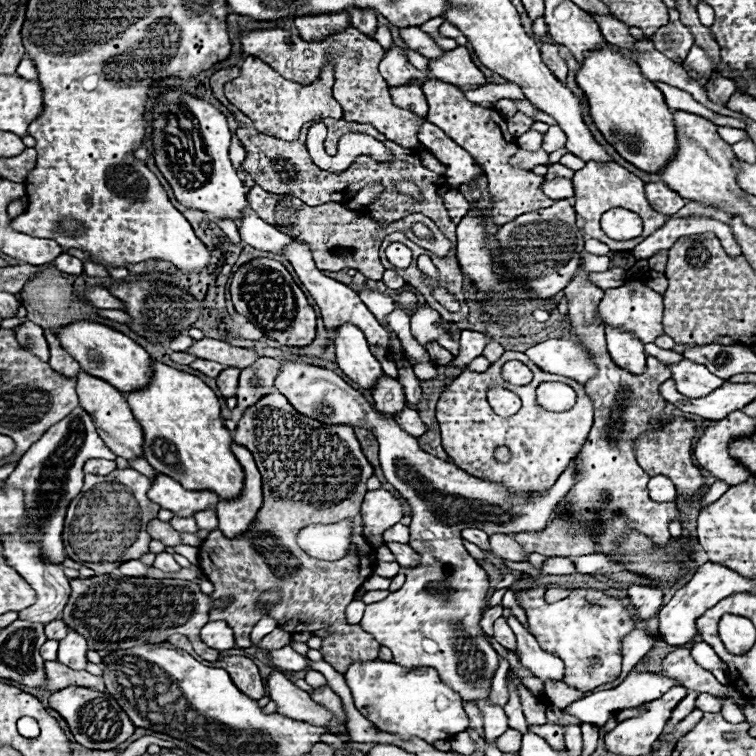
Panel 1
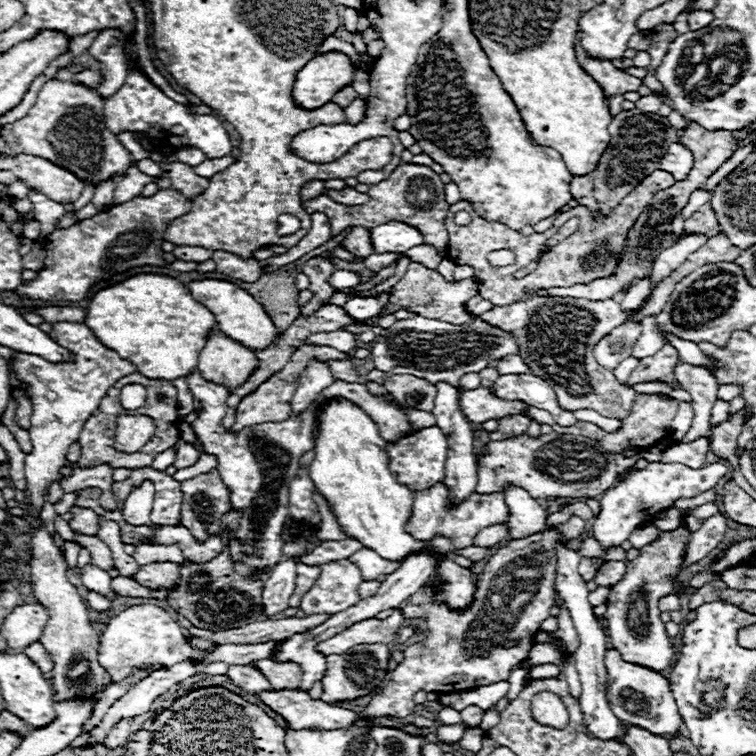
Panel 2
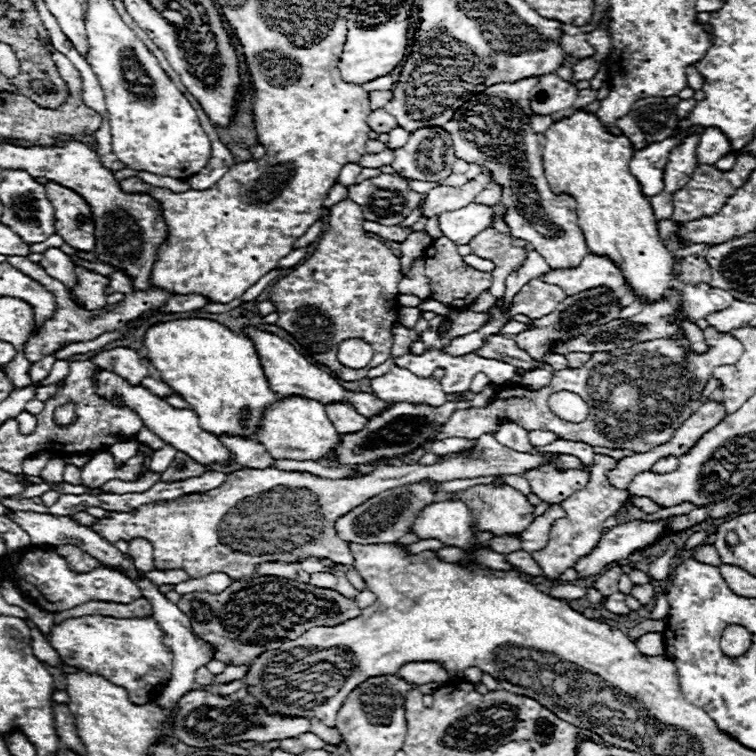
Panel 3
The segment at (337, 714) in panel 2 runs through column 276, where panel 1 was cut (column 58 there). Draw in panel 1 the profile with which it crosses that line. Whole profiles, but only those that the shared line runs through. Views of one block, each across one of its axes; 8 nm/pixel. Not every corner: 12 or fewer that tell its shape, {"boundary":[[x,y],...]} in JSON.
{"boundary":[[68,686],[48,704],[74,740],[116,748],[136,726],[106,692]]}

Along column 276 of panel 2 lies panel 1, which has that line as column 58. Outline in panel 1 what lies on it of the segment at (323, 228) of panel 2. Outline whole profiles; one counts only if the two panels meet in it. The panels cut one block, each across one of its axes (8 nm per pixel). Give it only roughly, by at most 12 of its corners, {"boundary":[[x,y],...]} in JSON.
{"boundary":[[70,254],[54,260],[56,268],[66,274],[82,274],[82,260]]}

